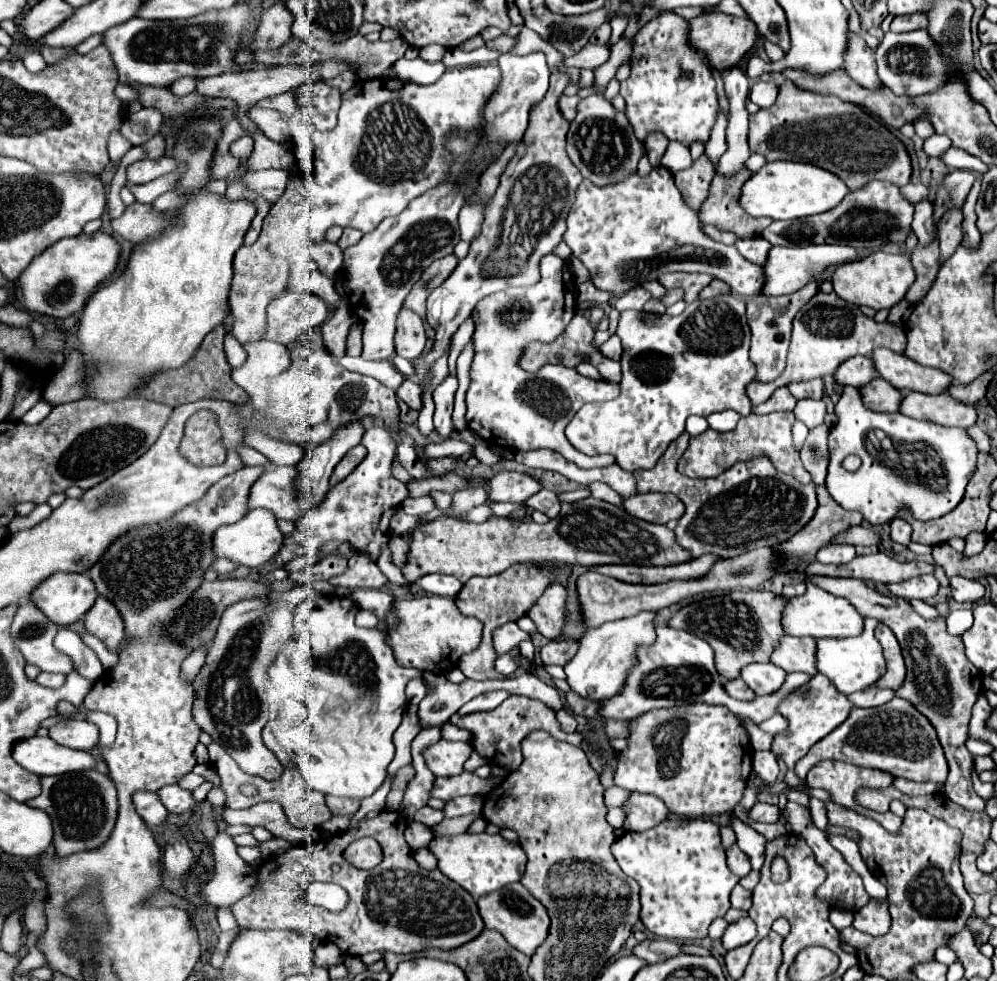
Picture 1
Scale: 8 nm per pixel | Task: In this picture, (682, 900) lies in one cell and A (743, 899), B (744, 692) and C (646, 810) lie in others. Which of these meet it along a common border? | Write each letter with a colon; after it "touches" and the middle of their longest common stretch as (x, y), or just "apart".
A: touches (730, 893)
B: apart
C: touches (648, 828)

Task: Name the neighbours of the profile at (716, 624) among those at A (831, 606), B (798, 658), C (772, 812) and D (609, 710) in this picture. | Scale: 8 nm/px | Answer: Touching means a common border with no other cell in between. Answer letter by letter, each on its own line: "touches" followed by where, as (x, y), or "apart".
A: touches (782, 615)
B: touches (776, 646)
C: apart
D: touches (707, 643)

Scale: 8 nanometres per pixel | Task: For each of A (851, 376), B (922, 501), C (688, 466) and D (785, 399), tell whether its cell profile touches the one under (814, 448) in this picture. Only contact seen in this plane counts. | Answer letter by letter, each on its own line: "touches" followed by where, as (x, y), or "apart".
A: apart
B: touches (829, 455)
C: touches (804, 465)
D: apart

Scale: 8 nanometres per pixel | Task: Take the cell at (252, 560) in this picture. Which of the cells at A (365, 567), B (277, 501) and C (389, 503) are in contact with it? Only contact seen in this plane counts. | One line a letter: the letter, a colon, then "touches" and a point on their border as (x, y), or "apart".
A: apart
B: touches (265, 508)
C: touches (279, 548)

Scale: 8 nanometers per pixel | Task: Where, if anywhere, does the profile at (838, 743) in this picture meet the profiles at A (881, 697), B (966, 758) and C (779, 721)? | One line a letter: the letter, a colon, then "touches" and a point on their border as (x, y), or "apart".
A: touches (875, 706)
B: touches (934, 728)
C: apart

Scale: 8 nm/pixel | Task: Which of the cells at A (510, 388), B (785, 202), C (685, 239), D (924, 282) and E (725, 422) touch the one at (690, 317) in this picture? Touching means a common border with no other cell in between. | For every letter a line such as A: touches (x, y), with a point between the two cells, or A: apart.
A: touches (576, 413)
B: apart
C: touches (738, 295)
D: apart
E: touches (725, 410)

